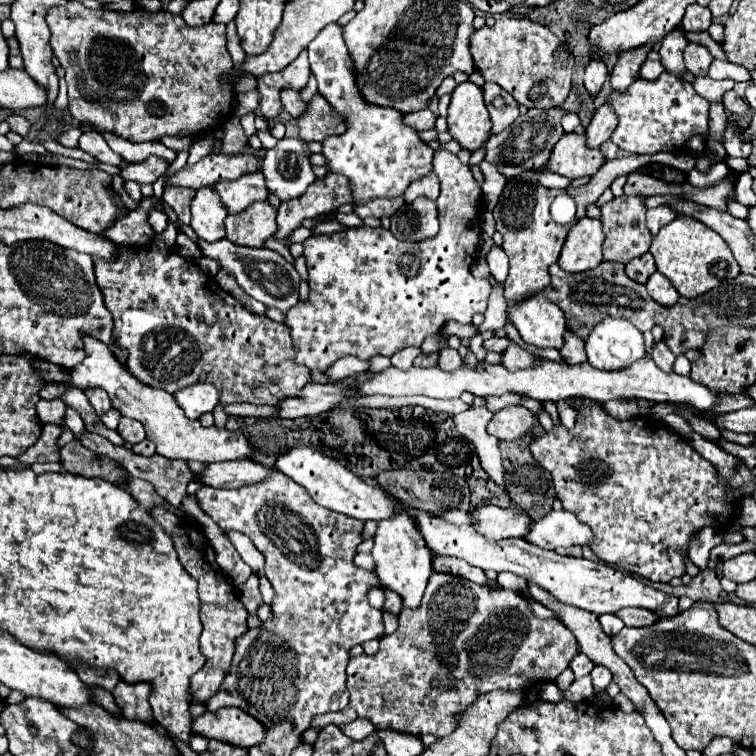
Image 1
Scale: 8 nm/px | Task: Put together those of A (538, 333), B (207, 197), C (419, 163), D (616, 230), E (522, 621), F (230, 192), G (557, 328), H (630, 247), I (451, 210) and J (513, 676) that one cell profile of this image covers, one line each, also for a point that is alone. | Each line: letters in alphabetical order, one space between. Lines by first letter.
A G
B
C
D H
E J
F
I

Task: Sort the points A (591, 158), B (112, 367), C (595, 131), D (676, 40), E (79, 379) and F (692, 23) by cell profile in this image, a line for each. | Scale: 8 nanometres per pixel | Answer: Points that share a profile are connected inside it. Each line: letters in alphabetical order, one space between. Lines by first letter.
A
B E
C
D
F

